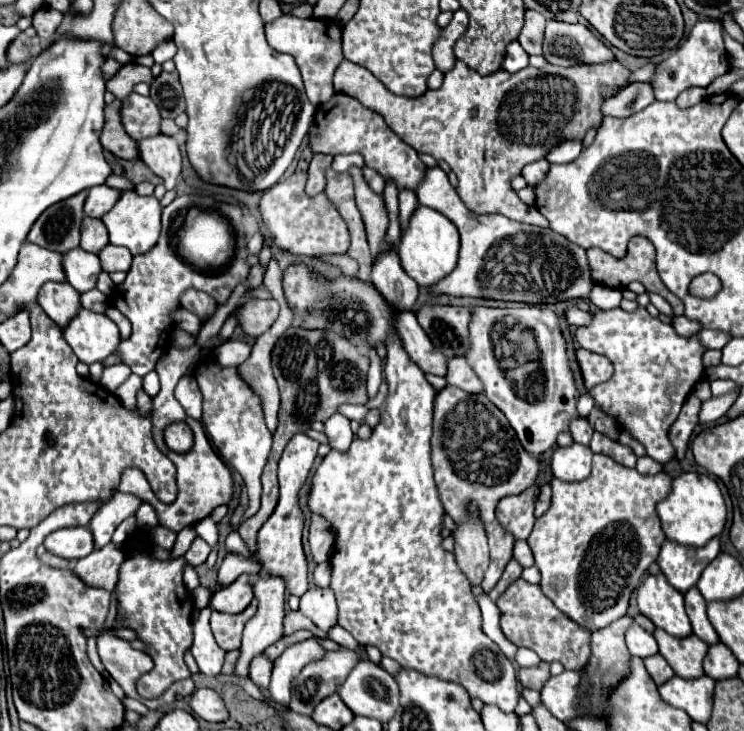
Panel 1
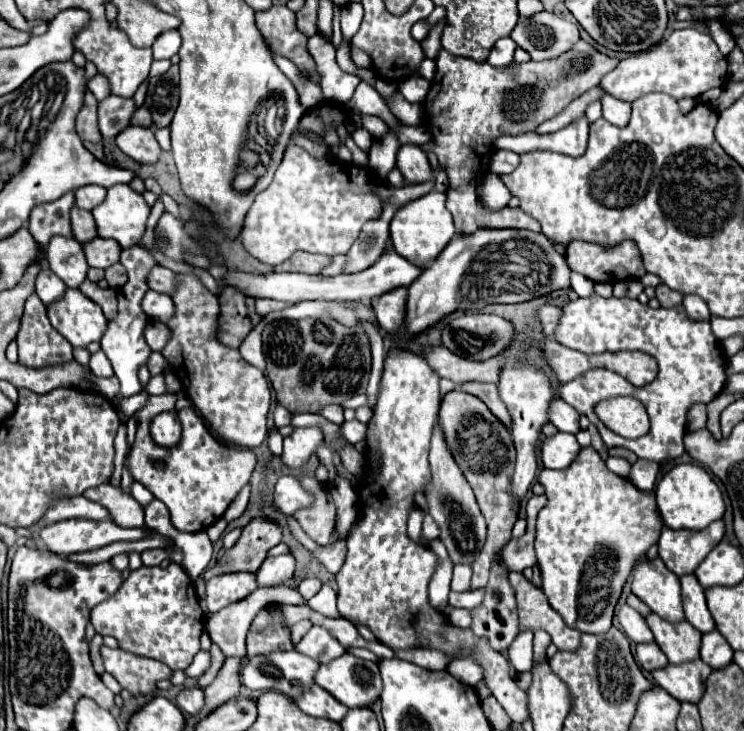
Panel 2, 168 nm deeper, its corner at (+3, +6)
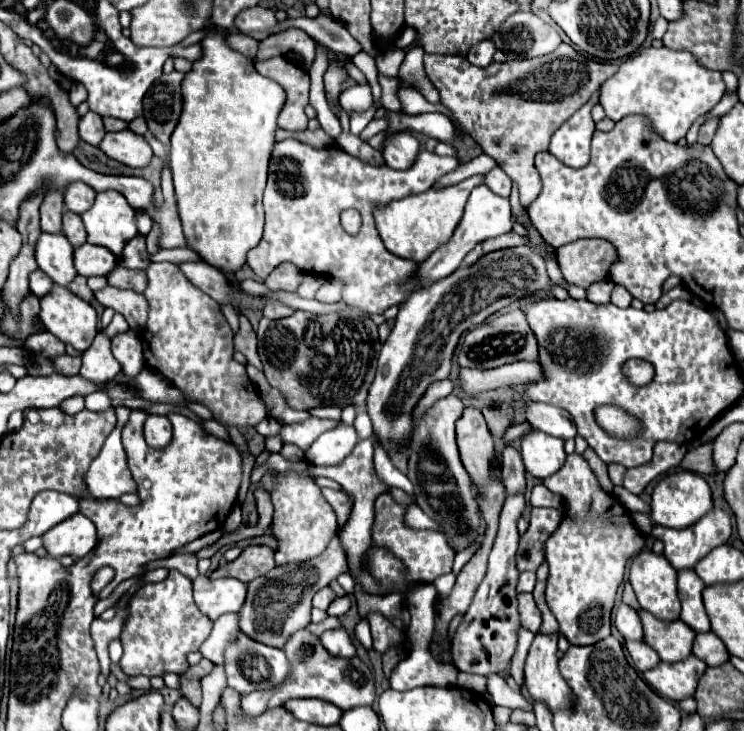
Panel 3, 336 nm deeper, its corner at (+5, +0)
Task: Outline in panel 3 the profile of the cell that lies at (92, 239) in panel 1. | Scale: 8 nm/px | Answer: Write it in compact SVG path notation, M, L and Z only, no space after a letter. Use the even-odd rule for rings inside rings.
M64 211L64 219L62 219L62 233L68 237L72 247L80 247L86 243L86 229L82 219L72 213L72 211Z

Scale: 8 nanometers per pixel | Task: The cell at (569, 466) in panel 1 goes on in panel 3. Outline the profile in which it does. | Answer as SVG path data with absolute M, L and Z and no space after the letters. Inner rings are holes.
M530 431L528 435L524 435L520 453L524 459L526 471L540 479L546 479L552 473L556 473L566 461L564 441L558 437L546 435L542 431Z

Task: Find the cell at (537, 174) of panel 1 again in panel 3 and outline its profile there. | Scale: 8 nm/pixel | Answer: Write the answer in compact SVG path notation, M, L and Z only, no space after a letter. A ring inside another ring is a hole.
M474 175L458 185L444 187L444 189L428 189L420 195L410 195L404 197L402 201L400 199L392 201L384 209L374 211L376 227L386 249L402 259L410 259L416 263L428 259L428 255L432 255L440 245L450 241L458 221L462 219L464 205L472 187L482 183L484 183L484 175Z

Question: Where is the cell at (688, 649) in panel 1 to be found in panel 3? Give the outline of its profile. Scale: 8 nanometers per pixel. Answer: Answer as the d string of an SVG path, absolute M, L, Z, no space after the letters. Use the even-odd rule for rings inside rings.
M644 609L640 611L640 619L644 625L644 641L660 655L662 661L676 663L692 655L692 643L696 639L696 633L680 619L664 623Z

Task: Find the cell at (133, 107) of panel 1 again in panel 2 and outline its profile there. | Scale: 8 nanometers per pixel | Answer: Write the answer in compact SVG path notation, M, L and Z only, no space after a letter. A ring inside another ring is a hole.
M110 95L98 101L98 127L104 139L114 139L116 133L130 125L130 115L136 111L132 99Z

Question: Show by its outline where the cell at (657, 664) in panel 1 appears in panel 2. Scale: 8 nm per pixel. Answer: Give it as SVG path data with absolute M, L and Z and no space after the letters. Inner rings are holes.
M642 643L636 645L636 657L640 661L640 665L646 671L654 671L654 669L662 669L664 665L668 665L666 655L662 653L662 649L656 643Z

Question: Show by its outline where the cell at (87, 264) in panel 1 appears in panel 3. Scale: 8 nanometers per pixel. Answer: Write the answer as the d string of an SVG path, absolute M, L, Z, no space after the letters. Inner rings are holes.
M42 233L38 243L36 243L36 263L38 267L58 285L68 287L76 273L74 267L74 249L68 243L68 239L60 233L60 235L48 235Z

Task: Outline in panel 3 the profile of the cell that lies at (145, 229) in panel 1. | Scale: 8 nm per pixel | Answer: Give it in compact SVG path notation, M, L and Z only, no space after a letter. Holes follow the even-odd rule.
M118 191L98 193L94 207L82 213L82 221L88 231L88 243L102 245L116 257L122 253L124 245L138 235L136 211Z

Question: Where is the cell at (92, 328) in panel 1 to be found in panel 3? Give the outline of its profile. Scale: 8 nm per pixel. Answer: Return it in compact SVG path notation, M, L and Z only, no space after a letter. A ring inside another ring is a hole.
M54 285L48 297L40 299L40 319L62 343L78 351L86 351L98 333L96 309L66 287Z

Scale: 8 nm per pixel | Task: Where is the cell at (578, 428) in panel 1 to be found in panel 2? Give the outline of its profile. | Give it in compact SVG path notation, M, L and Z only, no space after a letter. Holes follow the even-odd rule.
M556 399L554 403L550 403L550 423L552 423L558 431L578 433L578 431L580 431L578 419L580 419L580 415L576 413L576 409L570 407L568 403L564 403L562 399Z

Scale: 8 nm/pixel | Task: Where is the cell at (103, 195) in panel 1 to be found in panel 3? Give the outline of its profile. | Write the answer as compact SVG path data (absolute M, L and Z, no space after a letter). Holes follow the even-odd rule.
M72 183L64 191L66 209L70 209L78 215L88 211L94 205L94 199L96 199L96 191L92 191L92 187L88 187L86 183Z

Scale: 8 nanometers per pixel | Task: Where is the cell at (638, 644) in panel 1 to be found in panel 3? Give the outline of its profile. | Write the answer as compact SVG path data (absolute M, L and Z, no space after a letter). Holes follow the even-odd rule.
M624 603L616 611L614 625L616 625L616 629L620 631L620 635L624 639L630 639L630 641L642 641L644 639L644 635L642 635L642 623L640 623L638 613L632 607L624 605Z

